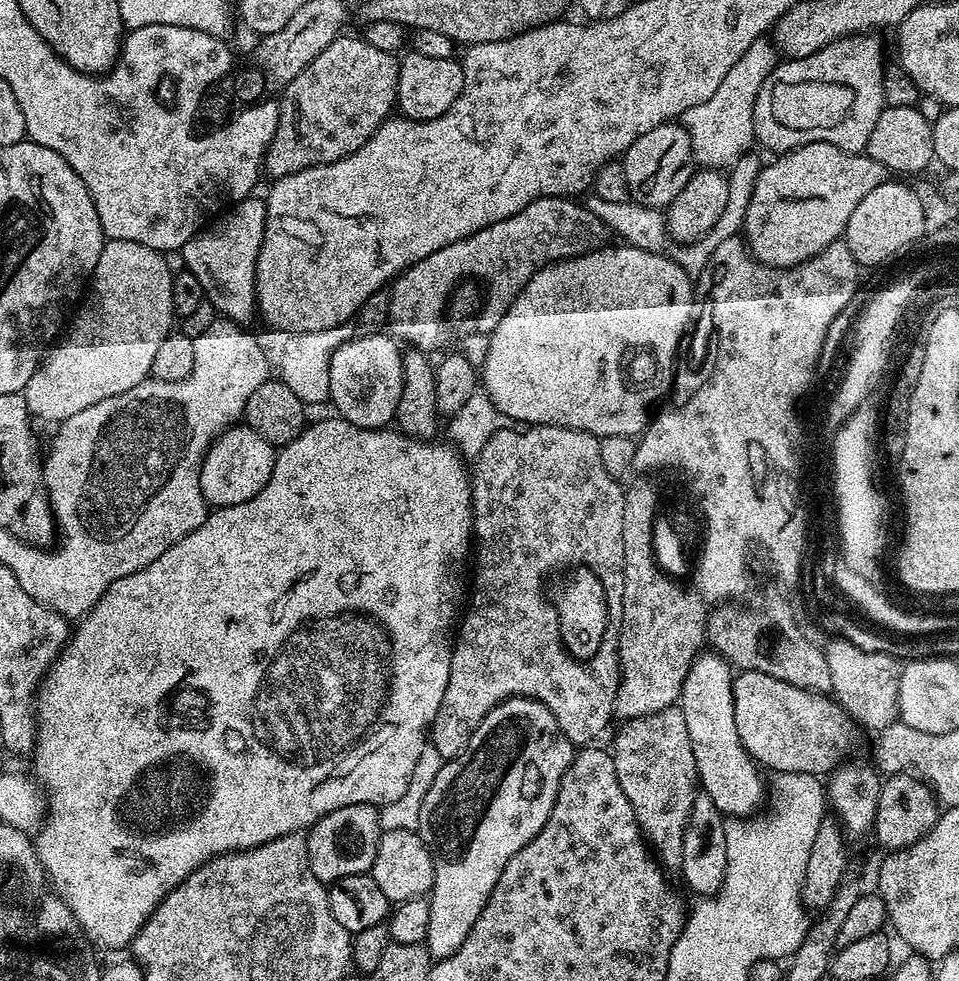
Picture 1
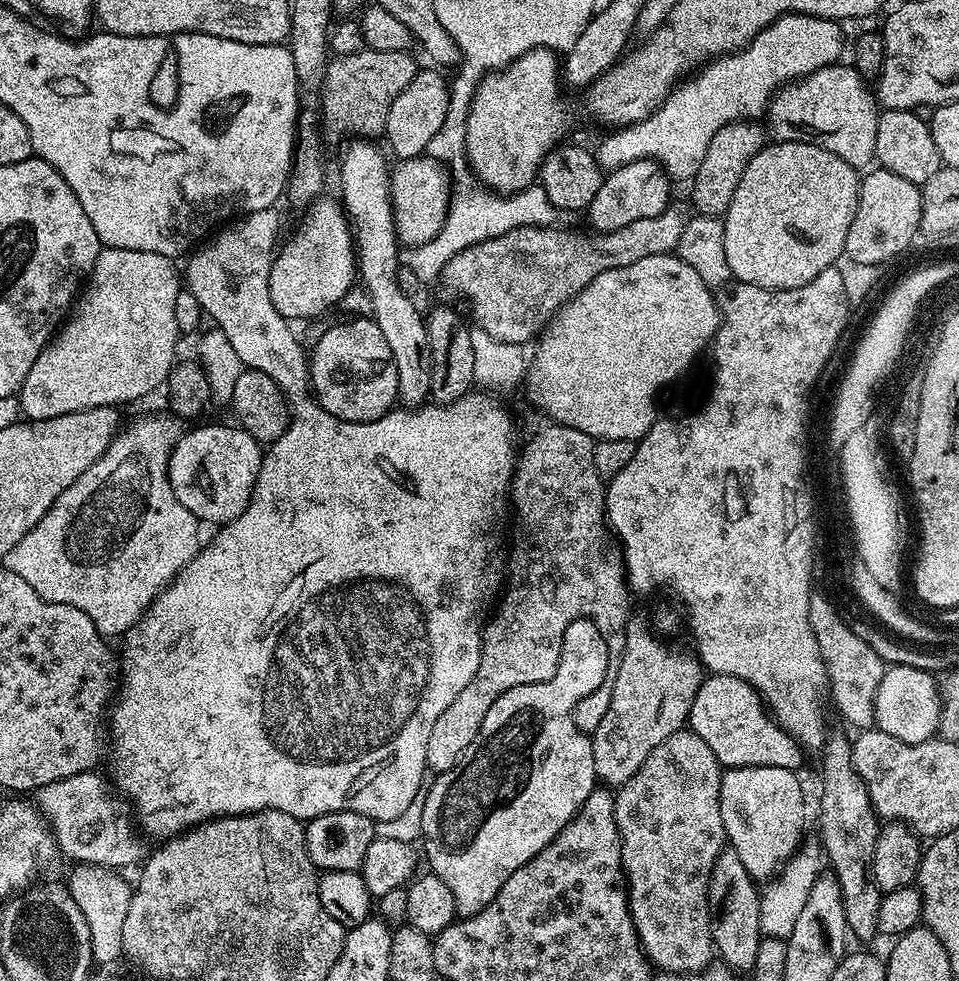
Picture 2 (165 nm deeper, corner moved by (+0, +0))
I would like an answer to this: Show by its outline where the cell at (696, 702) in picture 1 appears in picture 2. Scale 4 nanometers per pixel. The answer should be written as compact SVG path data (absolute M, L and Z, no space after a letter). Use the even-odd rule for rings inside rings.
M742 766L721 771L720 809L724 834L731 851L742 858L742 866L746 866L757 882L775 877L791 860L805 835L804 788L796 775L793 769L778 766Z

